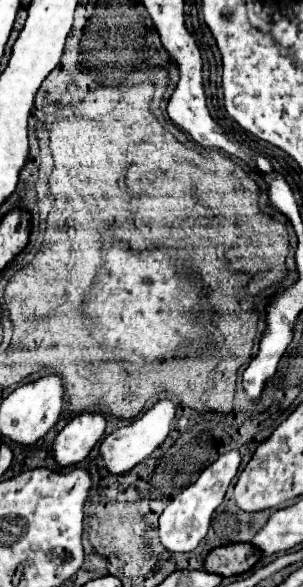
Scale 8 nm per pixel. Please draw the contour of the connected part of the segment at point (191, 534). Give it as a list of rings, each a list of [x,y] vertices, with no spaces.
[[[230,450],[226,454],[222,454],[214,464],[210,464],[194,484],[190,484],[180,496],[176,496],[166,510],[160,516],[160,526],[158,526],[158,534],[160,534],[160,542],[166,550],[170,552],[192,552],[200,540],[206,536],[208,528],[210,528],[210,520],[214,510],[222,504],[224,494],[232,482],[232,478],[236,476],[238,468],[240,468],[242,456],[240,450]]]

